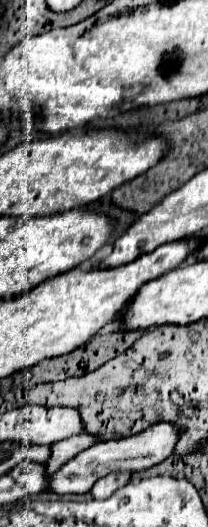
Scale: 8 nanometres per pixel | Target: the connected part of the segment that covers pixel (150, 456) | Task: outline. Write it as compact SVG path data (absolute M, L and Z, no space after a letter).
M159 421L159 425L149 427L145 433L137 433L137 437L121 437L117 441L101 441L83 453L79 453L75 459L71 459L67 465L63 465L57 473L49 475L49 489L63 495L63 493L87 493L93 483L109 473L115 471L143 471L149 469L161 461L165 461L169 455L173 455L173 445L177 445L177 429L173 425Z

